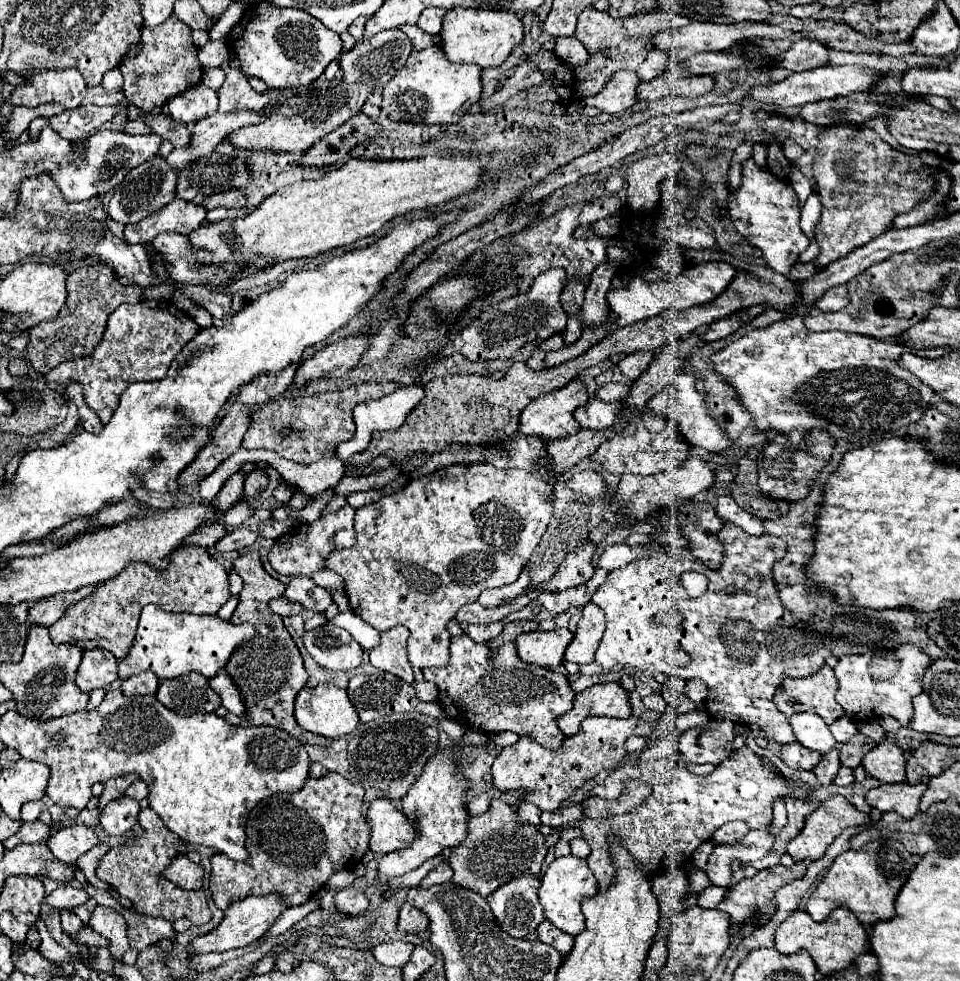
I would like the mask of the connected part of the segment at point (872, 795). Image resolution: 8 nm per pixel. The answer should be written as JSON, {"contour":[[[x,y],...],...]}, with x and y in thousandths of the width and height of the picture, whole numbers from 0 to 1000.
{"contour":[[[967,792],[956,800],[948,800],[944,796],[929,800],[919,798],[917,802],[910,802],[902,808],[902,817],[919,829],[933,827],[942,835],[950,835],[956,829],[956,819],[965,802],[967,802]]]}

